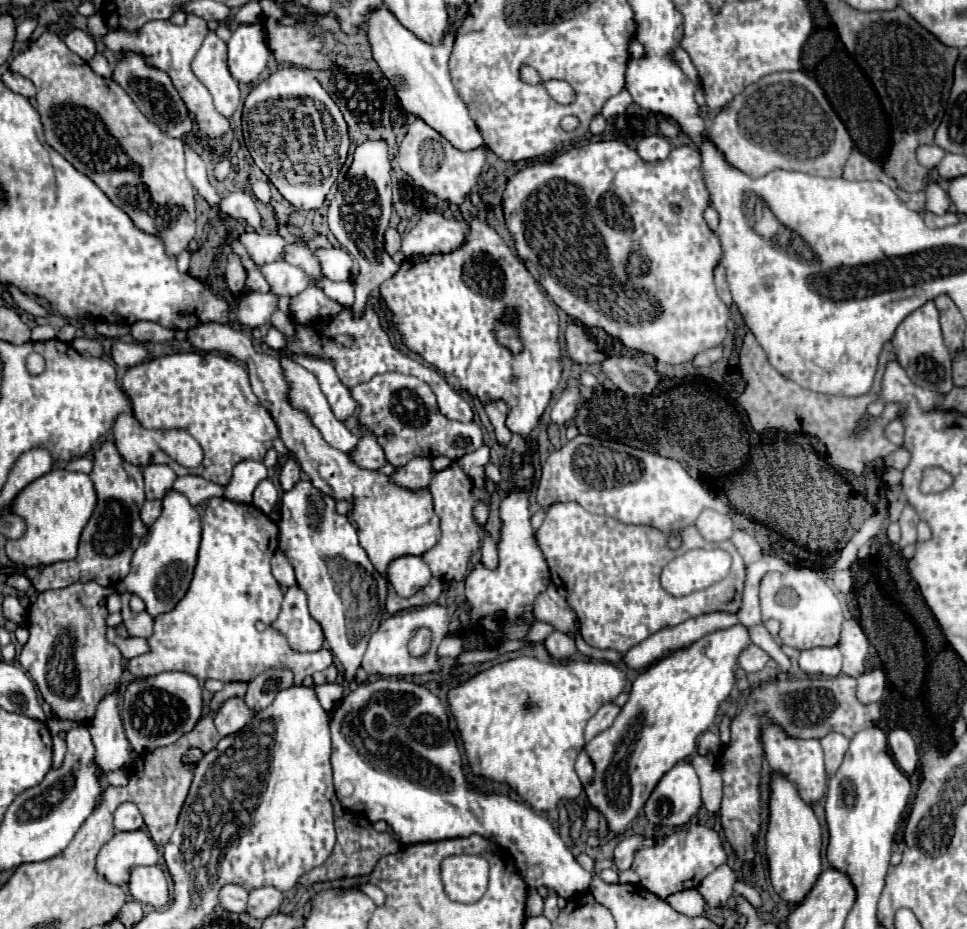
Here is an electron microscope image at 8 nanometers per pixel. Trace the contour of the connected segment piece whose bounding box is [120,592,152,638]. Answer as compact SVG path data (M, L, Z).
M124 592L122 594L122 620L124 620L124 628L128 630L130 636L140 636L140 638L148 638L152 634L152 616L148 612L132 612L130 608L130 594Z

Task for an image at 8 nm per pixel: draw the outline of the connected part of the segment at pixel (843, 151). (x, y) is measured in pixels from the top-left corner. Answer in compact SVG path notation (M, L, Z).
M774 72L742 92L742 128L738 110L726 106L708 128L708 138L720 150L724 160L748 174L760 178L772 170L792 170L812 176L838 178L852 152L852 138L828 104L818 82L798 72Z

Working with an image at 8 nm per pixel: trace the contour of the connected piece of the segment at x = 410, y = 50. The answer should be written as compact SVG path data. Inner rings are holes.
M380 6L368 18L368 40L372 44L374 60L378 62L384 76L392 82L392 88L396 90L396 96L400 98L404 110L428 122L428 126L448 138L448 142L452 142L452 146L456 146L458 150L474 150L484 146L484 138L480 136L464 100L456 92L448 74L448 58L454 46L456 31L464 18L466 14L451 26L442 44L432 46L418 40L390 14L386 6Z

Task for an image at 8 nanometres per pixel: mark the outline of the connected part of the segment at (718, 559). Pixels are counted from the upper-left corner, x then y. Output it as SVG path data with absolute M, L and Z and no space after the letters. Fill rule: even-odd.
M688 550L686 554L674 558L662 570L662 586L672 596L686 596L702 586L712 586L720 582L730 570L730 554L712 550Z

